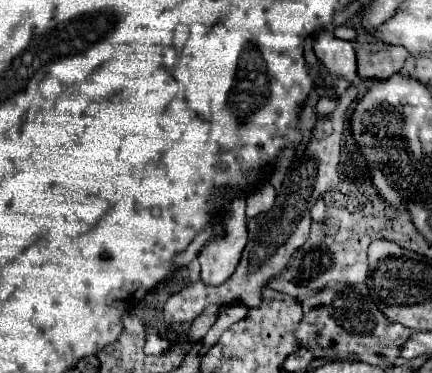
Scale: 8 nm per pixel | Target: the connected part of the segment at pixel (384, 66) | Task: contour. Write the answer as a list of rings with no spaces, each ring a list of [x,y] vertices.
[[[384,45],[380,51],[368,51],[358,47],[358,69],[364,77],[390,77],[400,71],[406,61],[406,47],[402,45]]]

